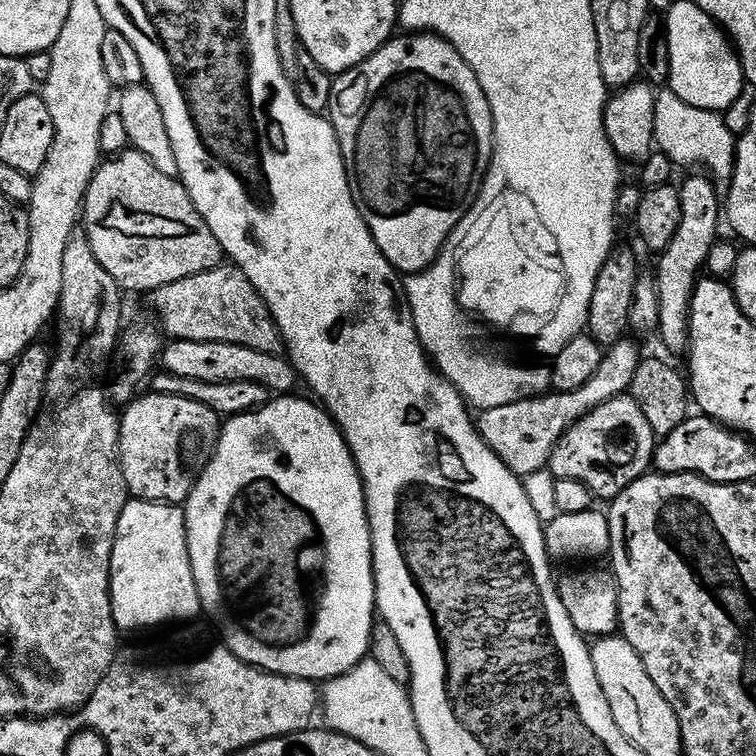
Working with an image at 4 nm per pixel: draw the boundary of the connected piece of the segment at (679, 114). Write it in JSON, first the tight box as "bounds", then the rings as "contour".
{"bounds":[653,88,736,184],"contour":[[[662,88],[654,99],[653,128],[653,141],[657,149],[666,153],[673,165],[702,166],[720,184],[731,179],[736,136],[727,128],[721,113],[696,108],[678,98],[669,88]]]}

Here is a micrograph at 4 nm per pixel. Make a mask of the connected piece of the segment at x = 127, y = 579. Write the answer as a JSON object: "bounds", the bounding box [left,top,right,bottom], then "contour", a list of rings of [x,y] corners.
{"bounds":[108,498,201,629],"contour":[[[130,498],[118,514],[118,530],[114,534],[114,546],[110,554],[108,593],[117,629],[156,628],[171,620],[188,620],[201,615],[200,595],[194,582],[194,574],[188,557],[188,543],[184,529],[184,510],[178,504],[159,504],[153,500]]]}

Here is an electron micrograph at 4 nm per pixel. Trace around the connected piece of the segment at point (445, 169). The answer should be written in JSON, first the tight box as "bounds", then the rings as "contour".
{"bounds":[326,30,492,274],"contour":[[[412,30],[400,35],[404,36],[393,35],[378,50],[371,52],[361,64],[355,64],[333,79],[326,119],[336,135],[344,159],[344,169],[348,171],[351,181],[352,197],[366,226],[372,232],[378,250],[382,250],[382,254],[391,262],[397,273],[411,274],[427,268],[440,255],[441,246],[449,243],[450,234],[457,231],[460,219],[473,211],[477,203],[476,195],[479,194],[480,187],[486,184],[488,165],[492,163],[492,115],[486,102],[486,94],[482,94],[482,86],[478,86],[474,70],[470,70],[462,54],[454,50],[449,40],[427,30]]]}

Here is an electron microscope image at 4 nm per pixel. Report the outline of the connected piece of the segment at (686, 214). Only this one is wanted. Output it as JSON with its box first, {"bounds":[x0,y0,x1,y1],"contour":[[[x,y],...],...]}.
{"bounds":[654,175,722,355],"contour":[[[707,175],[688,176],[678,184],[681,200],[681,218],[674,236],[657,257],[654,277],[657,288],[659,322],[656,329],[667,350],[683,355],[688,347],[689,302],[693,286],[706,263],[709,248],[718,238],[722,223],[722,200],[716,197],[717,185]]]}

